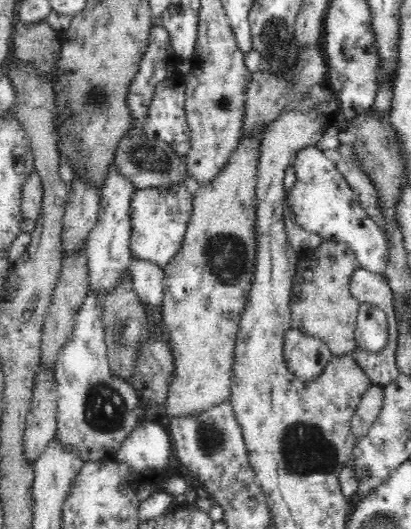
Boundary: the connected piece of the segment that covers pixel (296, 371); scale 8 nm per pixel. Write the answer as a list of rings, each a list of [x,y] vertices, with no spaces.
[[[295,328],[285,332],[283,355],[288,369],[300,381],[315,381],[333,358],[320,339]]]

